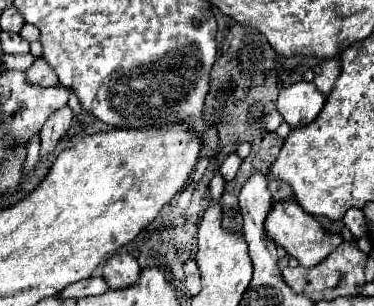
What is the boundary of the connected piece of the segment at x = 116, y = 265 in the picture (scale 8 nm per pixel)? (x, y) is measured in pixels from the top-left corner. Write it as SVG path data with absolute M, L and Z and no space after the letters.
M122 252L122 254L114 254L108 260L104 260L102 272L110 288L126 288L134 284L134 280L138 280L140 266L128 252Z

